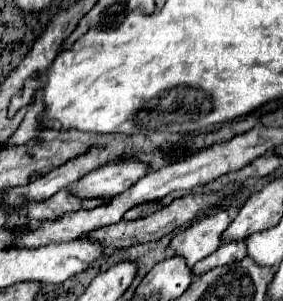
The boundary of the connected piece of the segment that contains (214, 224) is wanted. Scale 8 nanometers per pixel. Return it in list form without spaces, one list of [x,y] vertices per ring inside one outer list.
[[[217,207],[215,213],[209,213],[195,221],[189,229],[179,231],[169,249],[175,255],[183,255],[187,265],[195,265],[203,257],[211,255],[221,245],[221,235],[231,223],[231,213],[225,207]]]

